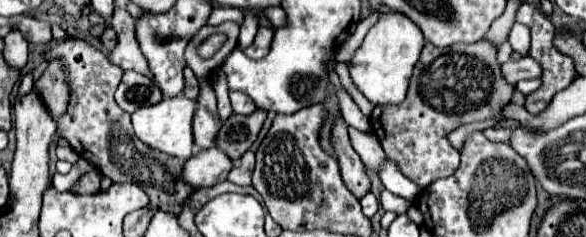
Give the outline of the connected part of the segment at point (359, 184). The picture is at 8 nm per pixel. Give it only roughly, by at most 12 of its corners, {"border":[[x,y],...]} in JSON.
{"border":[[342,115],[332,127],[332,147],[346,187],[360,199],[370,179],[354,151]]}

